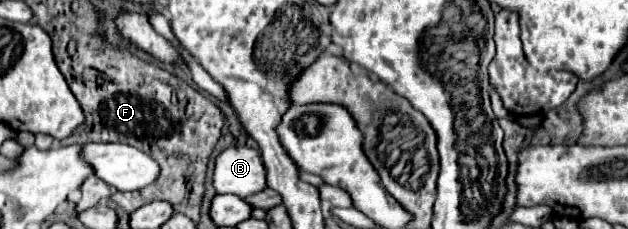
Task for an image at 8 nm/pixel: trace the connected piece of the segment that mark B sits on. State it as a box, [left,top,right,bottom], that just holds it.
[212,146,266,198]

